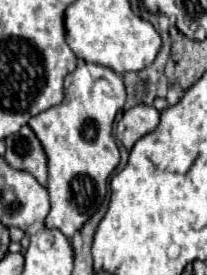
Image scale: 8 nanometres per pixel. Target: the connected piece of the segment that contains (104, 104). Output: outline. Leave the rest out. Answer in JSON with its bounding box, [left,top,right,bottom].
[29,63,125,239]

